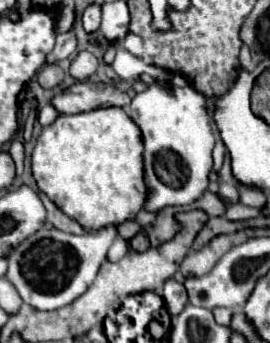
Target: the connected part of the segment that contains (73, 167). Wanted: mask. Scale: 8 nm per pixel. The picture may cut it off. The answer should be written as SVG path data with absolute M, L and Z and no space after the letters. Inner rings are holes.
M99 107L87 113L59 115L51 125L43 127L31 155L31 169L37 187L65 215L69 215L89 231L135 219L137 211L143 207L143 197L147 195L147 187L143 181L141 129L121 107Z

